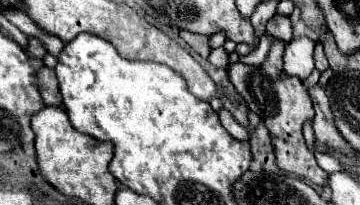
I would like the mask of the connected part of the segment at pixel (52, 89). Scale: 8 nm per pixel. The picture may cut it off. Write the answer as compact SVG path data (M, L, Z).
M42 66L38 70L38 84L40 84L40 94L42 94L42 100L46 106L62 106L58 78L56 78L54 70Z

